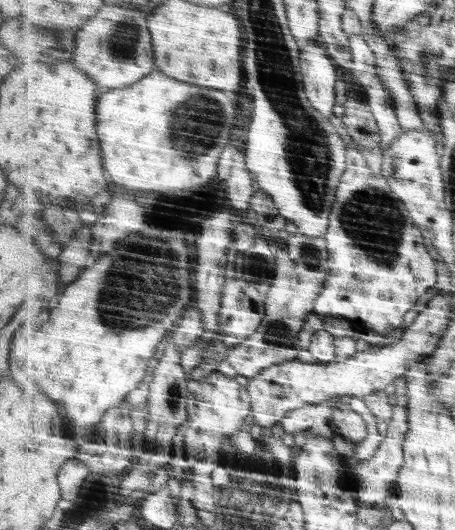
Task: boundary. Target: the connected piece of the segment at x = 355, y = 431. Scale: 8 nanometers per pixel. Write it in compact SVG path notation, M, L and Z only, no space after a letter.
M349 404L334 409L329 425L335 431L335 434L337 433L356 443L361 443L369 437L367 421L363 419L361 413L357 413Z

